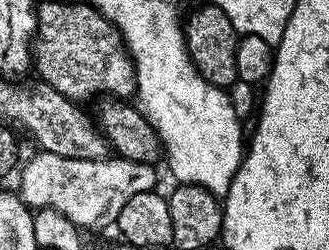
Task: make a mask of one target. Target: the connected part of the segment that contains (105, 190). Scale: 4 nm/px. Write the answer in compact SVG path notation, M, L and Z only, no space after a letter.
M37 152L37 155L27 162L19 170L19 193L22 201L34 211L63 212L63 216L67 216L67 220L71 220L78 228L112 227L119 212L123 212L123 204L127 204L131 196L139 196L139 192L157 190L159 186L156 165L127 160L120 156L110 156L103 160L71 160Z

